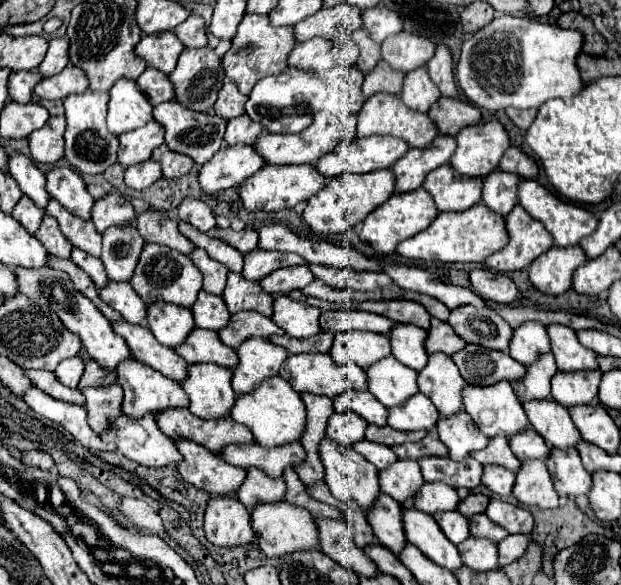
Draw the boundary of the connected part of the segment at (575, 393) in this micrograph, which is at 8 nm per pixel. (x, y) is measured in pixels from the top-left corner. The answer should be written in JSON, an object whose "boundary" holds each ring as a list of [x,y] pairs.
{"boundary":[[[596,368],[596,372],[558,372],[552,380],[552,398],[566,408],[592,404],[594,396],[598,396],[600,378],[600,368]]]}

